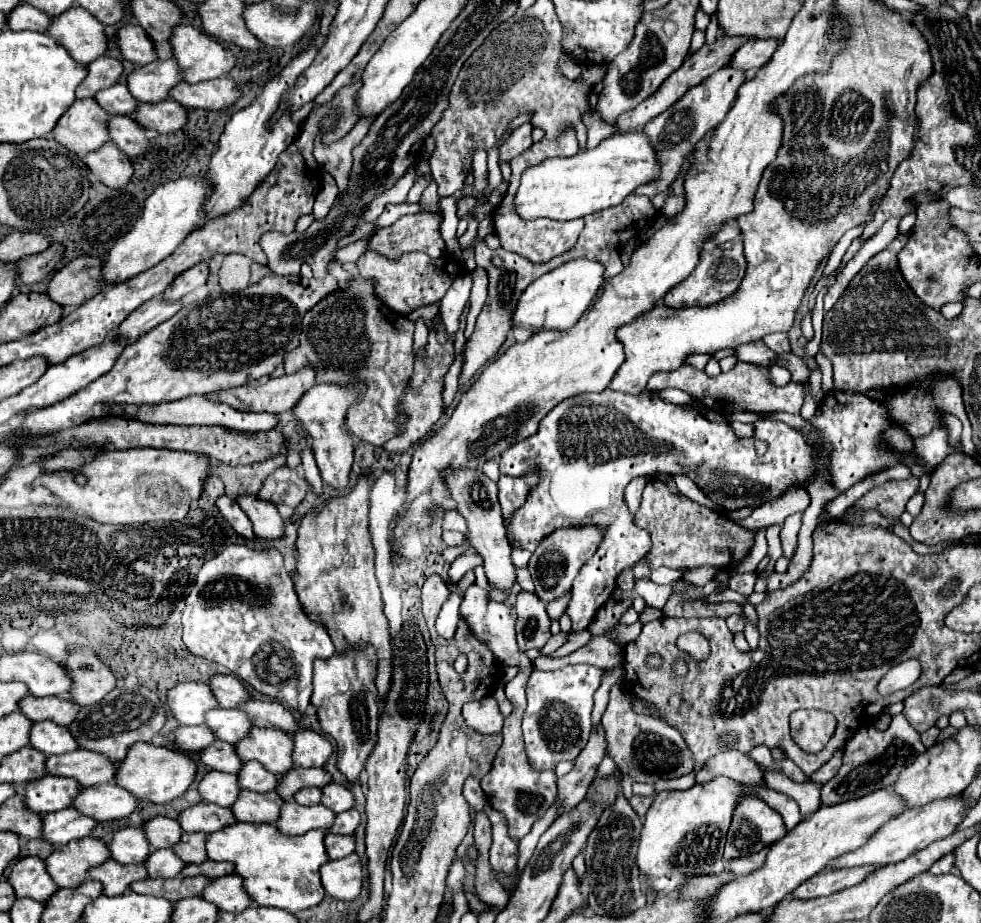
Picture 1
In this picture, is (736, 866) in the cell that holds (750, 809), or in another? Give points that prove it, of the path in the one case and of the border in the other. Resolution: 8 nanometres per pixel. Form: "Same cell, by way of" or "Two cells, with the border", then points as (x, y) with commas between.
Two cells, with the border (727, 864), (730, 861), (741, 859), (745, 856), (750, 856), (751, 854), (760, 852), (764, 847), (771, 845)

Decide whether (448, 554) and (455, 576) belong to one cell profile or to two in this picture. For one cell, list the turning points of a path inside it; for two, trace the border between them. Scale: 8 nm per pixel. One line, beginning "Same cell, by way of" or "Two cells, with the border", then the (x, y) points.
Two cells, with the border (450, 565), (454, 562), (454, 560), (457, 557), (463, 555), (469, 550)

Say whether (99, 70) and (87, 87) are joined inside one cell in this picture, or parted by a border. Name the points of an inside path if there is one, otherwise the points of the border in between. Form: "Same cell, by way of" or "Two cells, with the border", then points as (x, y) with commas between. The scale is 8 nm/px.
Same cell, by way of (91, 78)

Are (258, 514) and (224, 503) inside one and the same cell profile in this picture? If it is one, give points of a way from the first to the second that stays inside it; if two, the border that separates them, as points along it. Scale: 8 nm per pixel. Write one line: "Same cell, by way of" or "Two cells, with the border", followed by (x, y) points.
Two cells, with the border (238, 501), (239, 506), (241, 506), (241, 508), (245, 511), (245, 514), (247, 514), (247, 516), (249, 517), (250, 523), (252, 523), (256, 539)

